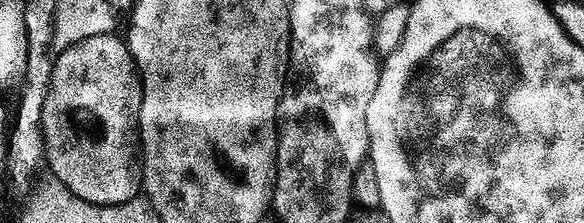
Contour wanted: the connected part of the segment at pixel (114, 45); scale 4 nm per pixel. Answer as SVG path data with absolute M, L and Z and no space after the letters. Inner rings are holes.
M115 33L93 35L68 45L54 58L51 82L43 100L42 152L50 176L56 177L73 195L98 205L120 205L140 196L143 171L139 147L139 112L143 82L127 49L126 40Z

